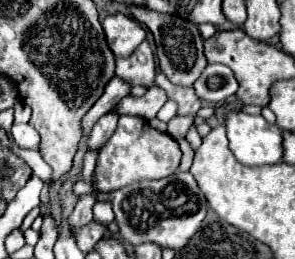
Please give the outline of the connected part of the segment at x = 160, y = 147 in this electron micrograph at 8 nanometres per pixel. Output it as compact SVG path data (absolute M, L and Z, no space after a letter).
M121 116L115 134L101 148L95 180L99 192L113 192L117 188L125 188L137 180L157 180L171 176L181 162L179 144L163 132L151 128L145 118L139 116Z

